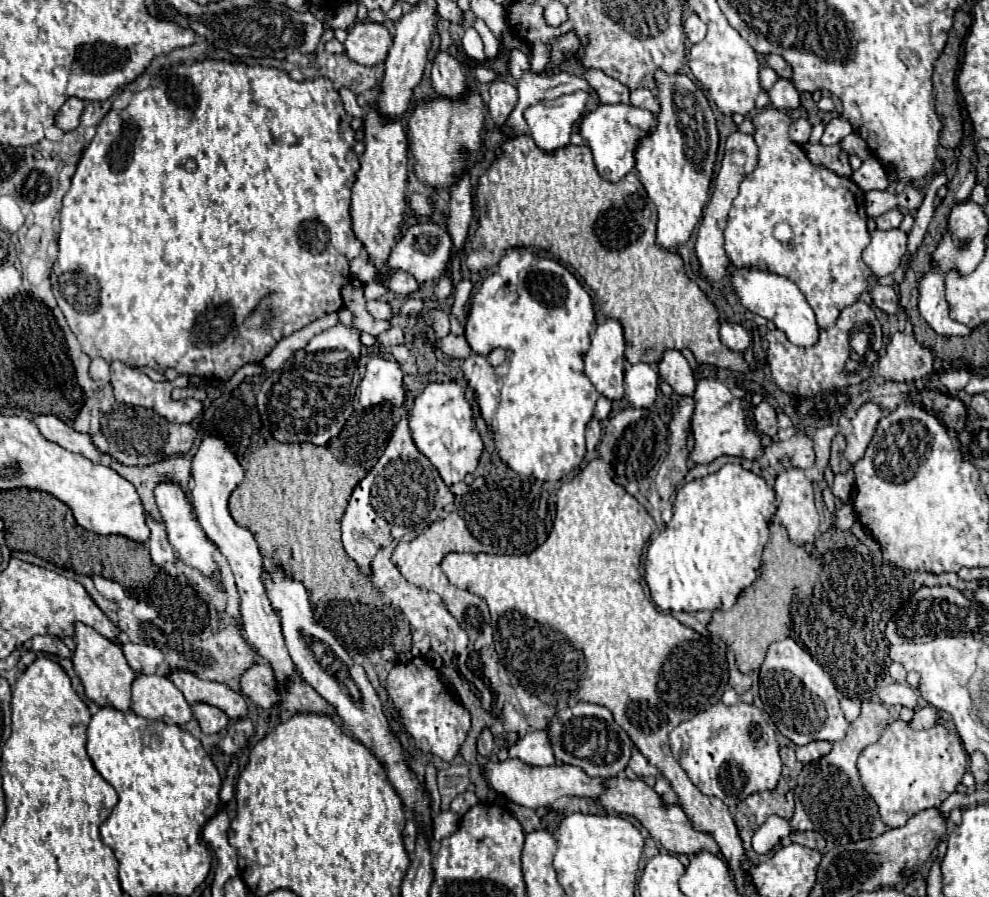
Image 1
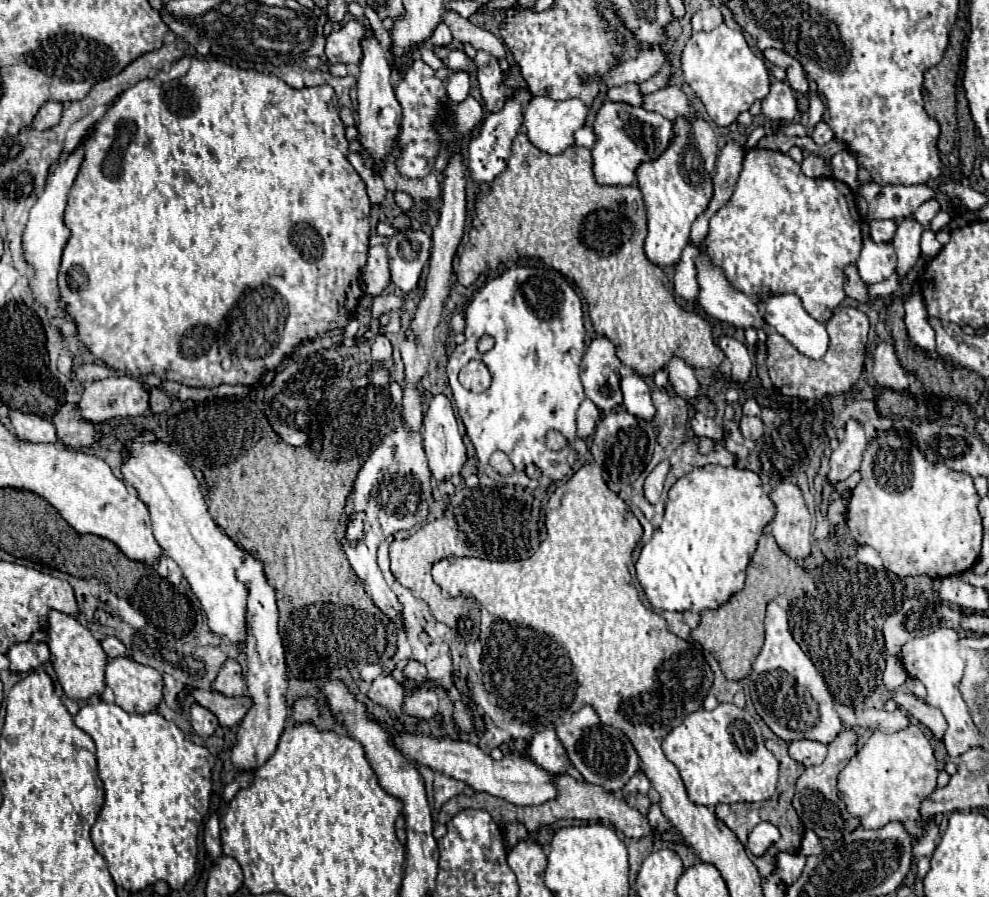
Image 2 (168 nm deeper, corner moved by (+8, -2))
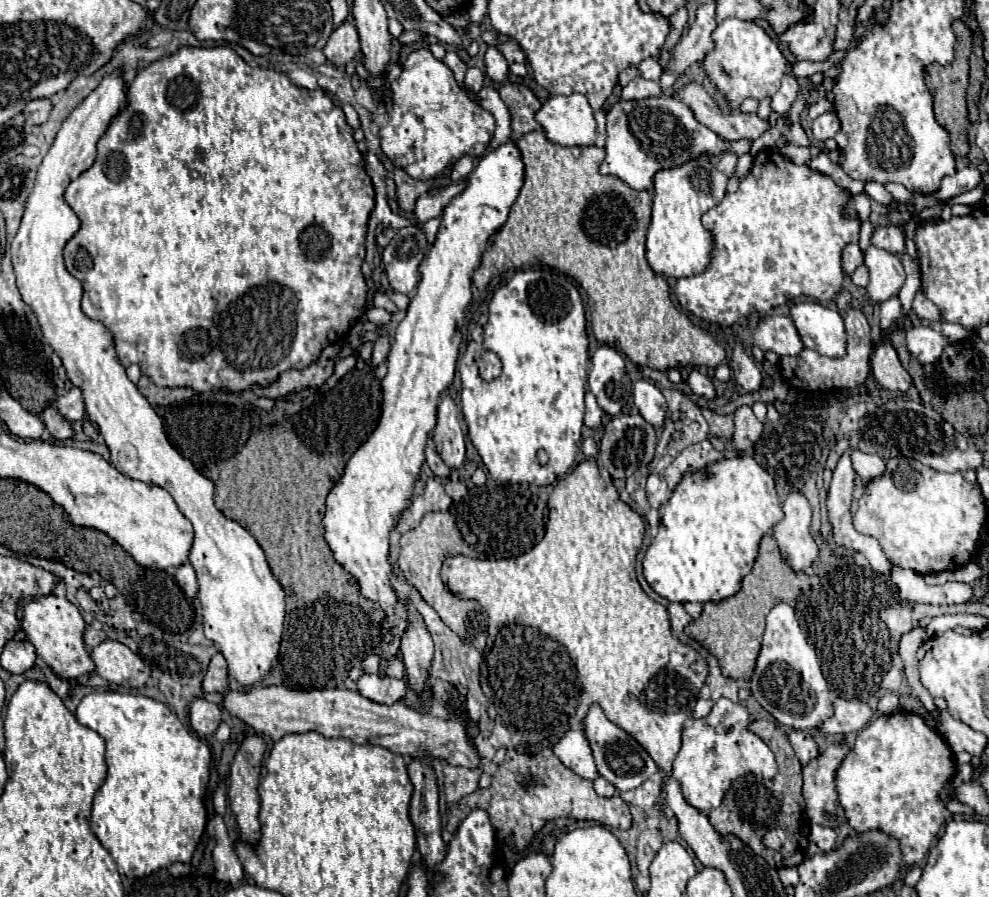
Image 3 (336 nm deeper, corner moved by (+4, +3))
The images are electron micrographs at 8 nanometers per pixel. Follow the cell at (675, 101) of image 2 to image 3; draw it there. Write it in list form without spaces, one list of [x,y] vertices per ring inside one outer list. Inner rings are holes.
[[[685,82],[675,90],[675,98],[683,100],[695,114],[695,118],[719,134],[723,140],[757,140],[763,132],[771,128],[771,122],[761,120],[757,114],[745,114],[739,110],[721,110],[717,102],[705,92],[705,88],[697,82]]]

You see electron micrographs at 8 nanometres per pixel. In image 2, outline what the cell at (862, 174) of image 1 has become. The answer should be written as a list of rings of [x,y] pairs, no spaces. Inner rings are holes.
[[[861,183],[859,195],[869,203],[869,213],[863,221],[863,235],[869,235],[869,221],[877,219],[905,219],[915,213],[915,209],[937,197],[937,191],[929,185],[877,185],[877,183]]]

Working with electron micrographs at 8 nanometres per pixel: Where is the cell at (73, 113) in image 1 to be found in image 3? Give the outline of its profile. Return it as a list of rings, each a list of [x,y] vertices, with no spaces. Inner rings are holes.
[[[43,98],[43,100],[31,100],[31,102],[25,106],[23,116],[25,116],[27,124],[39,126],[39,124],[45,124],[45,122],[47,122],[51,110],[53,110],[51,100],[47,100],[47,98]]]

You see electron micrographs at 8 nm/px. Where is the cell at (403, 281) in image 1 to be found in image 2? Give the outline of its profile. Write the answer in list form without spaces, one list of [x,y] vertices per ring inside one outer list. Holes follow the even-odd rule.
[[[377,245],[369,249],[369,259],[367,265],[363,267],[361,281],[363,281],[363,291],[369,295],[379,295],[381,291],[385,291],[387,283],[391,281],[385,245]]]

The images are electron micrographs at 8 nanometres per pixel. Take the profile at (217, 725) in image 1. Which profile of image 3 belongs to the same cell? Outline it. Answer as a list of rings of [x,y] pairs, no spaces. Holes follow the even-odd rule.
[[[195,698],[189,708],[189,718],[191,728],[199,736],[211,736],[221,722],[221,708],[213,702],[207,702],[205,698]]]

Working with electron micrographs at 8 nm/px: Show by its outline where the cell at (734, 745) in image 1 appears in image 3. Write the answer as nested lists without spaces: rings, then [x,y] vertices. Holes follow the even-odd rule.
[[[719,698],[705,718],[689,720],[683,726],[681,748],[673,760],[673,776],[681,782],[685,800],[703,814],[709,814],[709,810],[723,802],[727,788],[731,788],[739,776],[753,774],[765,780],[775,778],[775,756],[771,748],[749,730],[749,724],[749,710],[743,704]]]

